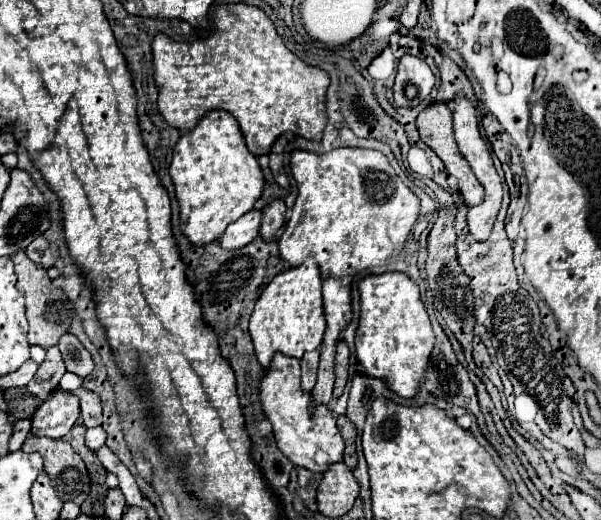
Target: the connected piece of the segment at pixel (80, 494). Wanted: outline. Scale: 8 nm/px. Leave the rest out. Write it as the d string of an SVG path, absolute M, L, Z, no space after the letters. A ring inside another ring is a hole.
M29 436L23 442L23 452L39 452L45 460L45 472L51 478L55 494L67 502L81 504L89 494L89 472L65 438Z

